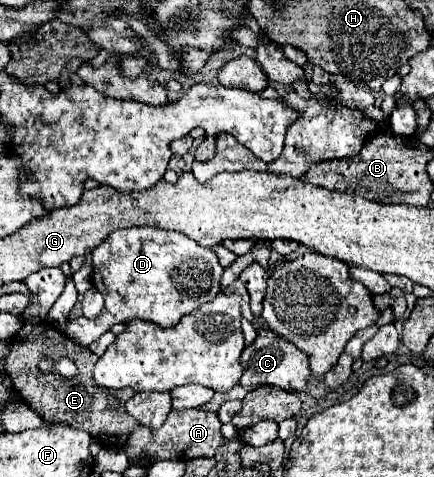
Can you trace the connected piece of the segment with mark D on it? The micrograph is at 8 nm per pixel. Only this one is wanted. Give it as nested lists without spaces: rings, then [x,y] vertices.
[[[139,227],[119,229],[103,241],[93,253],[93,285],[105,297],[103,311],[93,317],[77,317],[67,323],[65,335],[79,345],[91,345],[115,323],[129,323],[133,319],[155,323],[163,329],[175,327],[181,317],[209,303],[221,291],[223,267],[209,247],[201,247],[185,235]]]

